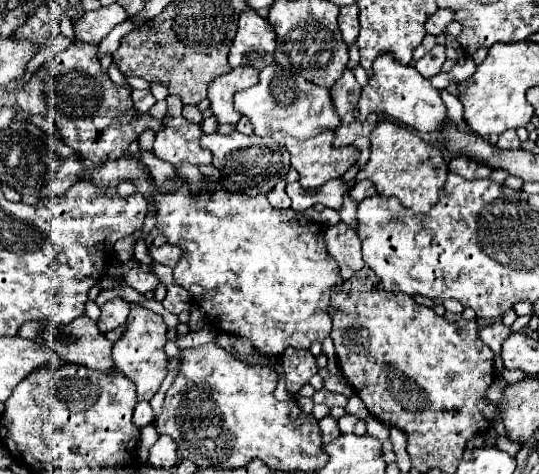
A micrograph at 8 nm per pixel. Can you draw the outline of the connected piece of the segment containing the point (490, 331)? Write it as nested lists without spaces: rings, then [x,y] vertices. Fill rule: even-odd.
[[[499,320],[493,324],[487,324],[479,330],[479,338],[483,340],[483,344],[487,344],[495,354],[501,352],[501,342],[511,334],[511,330],[507,326],[503,326]]]

